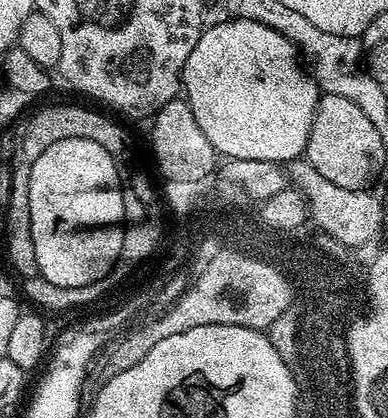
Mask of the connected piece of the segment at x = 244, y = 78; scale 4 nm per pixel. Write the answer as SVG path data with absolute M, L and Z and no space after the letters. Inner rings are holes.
M221 18L218 24L213 24L202 31L199 42L195 42L195 50L191 50L191 58L181 71L183 85L183 98L191 106L191 114L195 114L195 122L199 122L199 130L207 134L207 142L211 142L214 153L230 160L272 160L274 162L288 162L298 159L307 146L307 138L311 134L311 118L315 114L319 89L312 75L307 71L306 65L299 59L299 49L283 34L271 30L271 26L263 26L259 22L239 20L236 18Z

